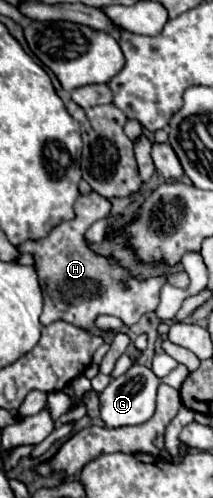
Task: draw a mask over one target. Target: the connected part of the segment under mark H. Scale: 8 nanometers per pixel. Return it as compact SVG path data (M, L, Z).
M94 191L88 195L80 195L74 205L76 219L60 223L44 239L28 241L18 247L20 253L34 255L34 269L36 269L36 275L38 275L38 281L42 287L42 295L44 295L44 311L40 317L42 325L62 319L74 327L84 329L90 335L106 337L108 333L114 333L114 331L104 331L104 329L96 327L98 315L120 317L130 327L130 325L138 323L138 319L144 313L150 313L156 309L156 305L160 301L162 285L170 283L180 289L188 287L190 281L184 271L150 277L150 279L138 279L138 277L130 275L130 271L124 269L118 261L110 261L110 259L94 253L88 247L86 229L94 221L108 217L110 209L112 209L112 203Z

